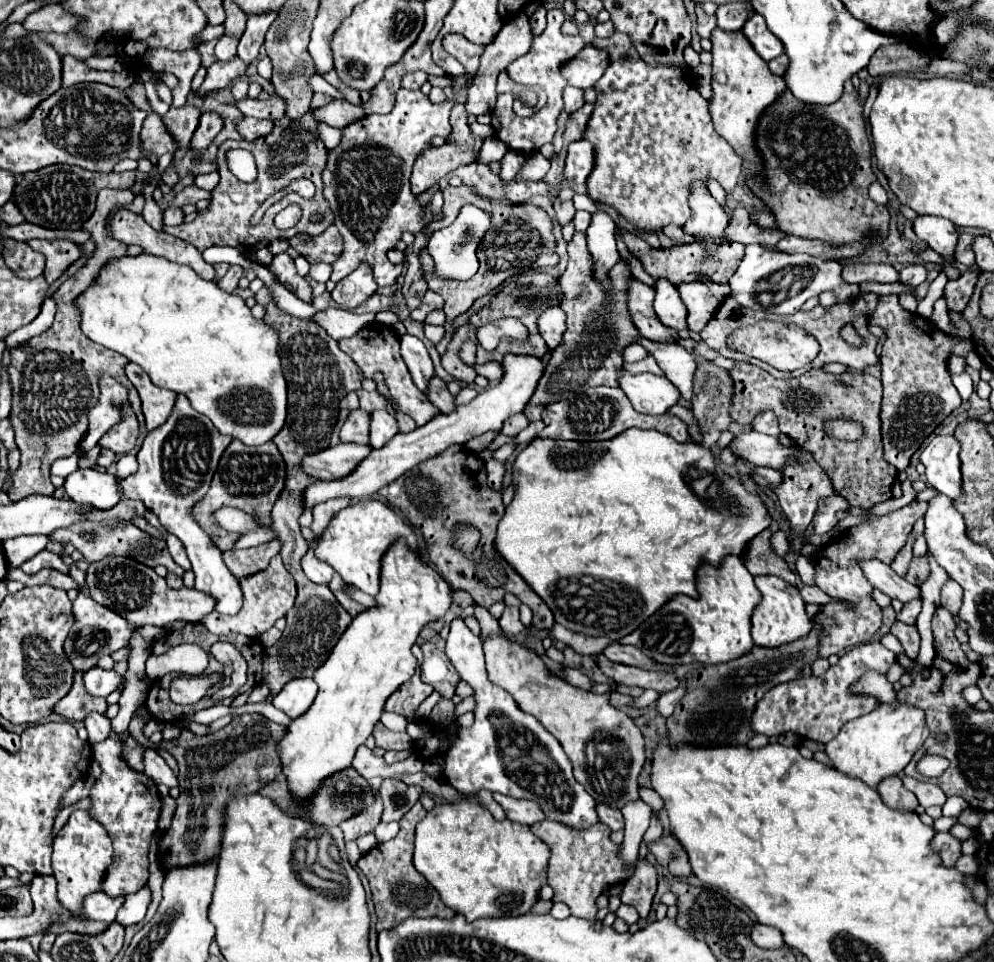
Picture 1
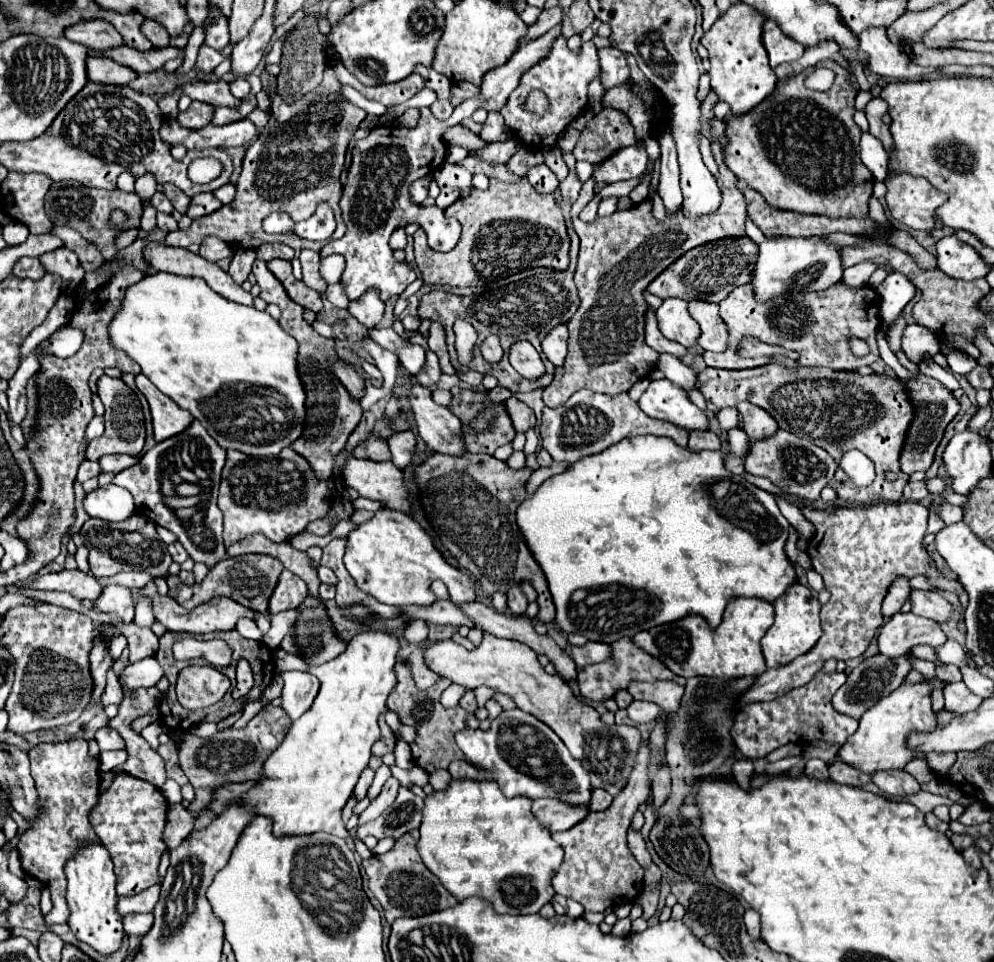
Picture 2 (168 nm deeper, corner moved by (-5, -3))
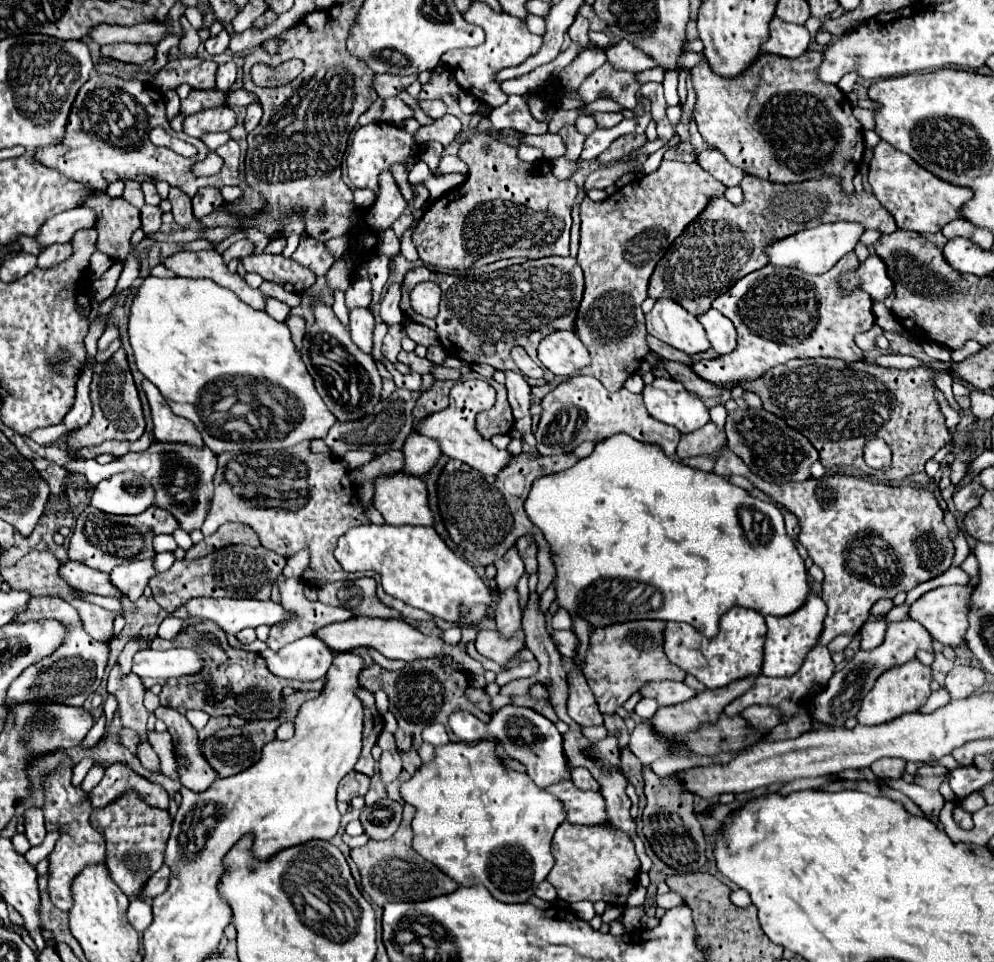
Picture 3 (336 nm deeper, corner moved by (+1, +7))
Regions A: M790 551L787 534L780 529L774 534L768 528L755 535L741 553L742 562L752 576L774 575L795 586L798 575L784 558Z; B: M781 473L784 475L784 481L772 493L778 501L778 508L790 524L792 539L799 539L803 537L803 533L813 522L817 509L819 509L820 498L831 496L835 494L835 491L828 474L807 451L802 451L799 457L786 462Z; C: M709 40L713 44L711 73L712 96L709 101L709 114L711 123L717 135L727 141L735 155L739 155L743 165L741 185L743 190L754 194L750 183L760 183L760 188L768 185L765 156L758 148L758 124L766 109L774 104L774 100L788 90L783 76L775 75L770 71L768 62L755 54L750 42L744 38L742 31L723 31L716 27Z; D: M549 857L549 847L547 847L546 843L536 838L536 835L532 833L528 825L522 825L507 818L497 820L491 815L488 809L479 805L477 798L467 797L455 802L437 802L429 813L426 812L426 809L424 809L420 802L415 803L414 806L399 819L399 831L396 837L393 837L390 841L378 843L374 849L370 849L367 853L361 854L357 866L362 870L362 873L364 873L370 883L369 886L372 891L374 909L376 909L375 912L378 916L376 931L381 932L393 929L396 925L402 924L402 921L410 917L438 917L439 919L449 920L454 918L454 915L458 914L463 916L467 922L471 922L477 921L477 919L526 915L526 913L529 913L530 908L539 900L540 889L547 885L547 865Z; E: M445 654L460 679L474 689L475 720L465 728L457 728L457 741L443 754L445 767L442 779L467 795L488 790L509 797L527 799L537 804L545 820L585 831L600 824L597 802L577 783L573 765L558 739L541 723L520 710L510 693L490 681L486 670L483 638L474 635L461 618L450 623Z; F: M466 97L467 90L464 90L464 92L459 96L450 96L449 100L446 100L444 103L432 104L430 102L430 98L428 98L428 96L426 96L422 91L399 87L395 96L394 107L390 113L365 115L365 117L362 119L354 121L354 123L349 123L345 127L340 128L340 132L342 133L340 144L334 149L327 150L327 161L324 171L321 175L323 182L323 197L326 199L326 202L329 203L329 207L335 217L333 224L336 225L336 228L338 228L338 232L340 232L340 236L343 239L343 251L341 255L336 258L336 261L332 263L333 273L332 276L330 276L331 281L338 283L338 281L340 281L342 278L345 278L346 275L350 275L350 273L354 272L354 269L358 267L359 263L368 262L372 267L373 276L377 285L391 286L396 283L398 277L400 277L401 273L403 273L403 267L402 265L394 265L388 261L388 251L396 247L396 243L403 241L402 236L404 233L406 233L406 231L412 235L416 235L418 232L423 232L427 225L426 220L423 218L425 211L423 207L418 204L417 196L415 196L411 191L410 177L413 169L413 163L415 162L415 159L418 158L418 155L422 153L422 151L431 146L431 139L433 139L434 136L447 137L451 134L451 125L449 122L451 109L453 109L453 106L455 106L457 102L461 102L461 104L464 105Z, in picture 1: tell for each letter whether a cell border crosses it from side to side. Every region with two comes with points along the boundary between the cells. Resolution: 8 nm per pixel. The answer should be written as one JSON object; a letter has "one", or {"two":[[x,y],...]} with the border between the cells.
{"A":{"two":[[772,533],[769,538],[770,547],[783,559]]},"B":"one","C":"one","D":{"two":[[427,812],[415,825],[412,864],[417,872],[435,890],[441,902],[457,913]]},"E":"one","F":"one"}

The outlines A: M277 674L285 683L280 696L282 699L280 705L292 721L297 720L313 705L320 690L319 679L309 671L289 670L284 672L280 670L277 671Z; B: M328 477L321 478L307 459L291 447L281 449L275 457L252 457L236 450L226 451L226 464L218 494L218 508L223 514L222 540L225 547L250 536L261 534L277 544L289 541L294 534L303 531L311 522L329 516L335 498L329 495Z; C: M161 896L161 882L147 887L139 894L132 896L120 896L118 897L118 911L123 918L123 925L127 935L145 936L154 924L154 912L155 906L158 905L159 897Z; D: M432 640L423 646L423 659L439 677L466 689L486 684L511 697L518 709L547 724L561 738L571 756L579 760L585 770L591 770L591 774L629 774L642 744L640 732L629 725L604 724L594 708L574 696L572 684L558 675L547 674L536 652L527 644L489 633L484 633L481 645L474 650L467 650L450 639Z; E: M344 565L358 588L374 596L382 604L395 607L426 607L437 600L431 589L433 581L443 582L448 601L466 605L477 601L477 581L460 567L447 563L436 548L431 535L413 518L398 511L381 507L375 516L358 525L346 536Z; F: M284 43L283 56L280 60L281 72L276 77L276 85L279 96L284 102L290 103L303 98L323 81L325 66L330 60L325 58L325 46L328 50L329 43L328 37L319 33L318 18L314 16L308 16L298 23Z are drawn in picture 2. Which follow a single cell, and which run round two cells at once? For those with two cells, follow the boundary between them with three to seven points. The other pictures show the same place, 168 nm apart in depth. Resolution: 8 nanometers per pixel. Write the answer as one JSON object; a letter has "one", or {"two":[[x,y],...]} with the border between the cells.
{"A":"one","B":"one","C":{"two":[[151,913],[131,912],[124,917]]},"D":"one","E":"one","F":"one"}

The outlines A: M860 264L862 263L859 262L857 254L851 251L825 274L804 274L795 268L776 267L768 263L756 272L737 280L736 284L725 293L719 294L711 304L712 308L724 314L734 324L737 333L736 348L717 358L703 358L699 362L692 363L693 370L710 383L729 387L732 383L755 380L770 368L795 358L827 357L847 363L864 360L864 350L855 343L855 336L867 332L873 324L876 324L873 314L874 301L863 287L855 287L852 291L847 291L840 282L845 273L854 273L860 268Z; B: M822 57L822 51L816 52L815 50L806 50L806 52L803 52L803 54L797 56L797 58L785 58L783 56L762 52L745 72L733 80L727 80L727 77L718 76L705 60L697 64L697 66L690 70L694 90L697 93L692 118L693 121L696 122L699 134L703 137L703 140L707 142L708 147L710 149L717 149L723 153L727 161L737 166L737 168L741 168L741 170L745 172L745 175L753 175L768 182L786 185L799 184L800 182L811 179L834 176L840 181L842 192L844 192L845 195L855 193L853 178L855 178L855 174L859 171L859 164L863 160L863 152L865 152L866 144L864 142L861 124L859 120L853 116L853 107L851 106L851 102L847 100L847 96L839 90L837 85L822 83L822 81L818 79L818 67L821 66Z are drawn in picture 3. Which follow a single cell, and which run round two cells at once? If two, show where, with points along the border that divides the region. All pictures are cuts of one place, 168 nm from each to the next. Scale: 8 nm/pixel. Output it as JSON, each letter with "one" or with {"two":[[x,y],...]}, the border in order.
{"A":"one","B":"one"}

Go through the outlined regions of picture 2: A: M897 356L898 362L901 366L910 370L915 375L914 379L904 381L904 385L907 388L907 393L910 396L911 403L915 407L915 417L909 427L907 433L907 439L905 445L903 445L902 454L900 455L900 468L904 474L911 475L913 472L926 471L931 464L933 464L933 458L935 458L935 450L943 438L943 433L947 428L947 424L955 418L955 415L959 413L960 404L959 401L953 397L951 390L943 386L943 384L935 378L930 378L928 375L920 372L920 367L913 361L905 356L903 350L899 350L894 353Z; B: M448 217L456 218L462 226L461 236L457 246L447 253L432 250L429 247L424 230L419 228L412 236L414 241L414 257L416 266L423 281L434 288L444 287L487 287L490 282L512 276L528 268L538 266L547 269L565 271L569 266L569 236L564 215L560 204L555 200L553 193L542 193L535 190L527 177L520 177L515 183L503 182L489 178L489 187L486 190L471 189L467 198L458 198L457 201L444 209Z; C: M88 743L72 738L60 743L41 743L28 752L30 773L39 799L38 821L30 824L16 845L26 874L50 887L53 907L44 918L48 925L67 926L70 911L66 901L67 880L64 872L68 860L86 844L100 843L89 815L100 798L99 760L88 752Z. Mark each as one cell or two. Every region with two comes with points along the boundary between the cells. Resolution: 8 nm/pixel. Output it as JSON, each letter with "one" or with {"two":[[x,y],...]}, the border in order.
{"A":"one","B":"one","C":"one"}

